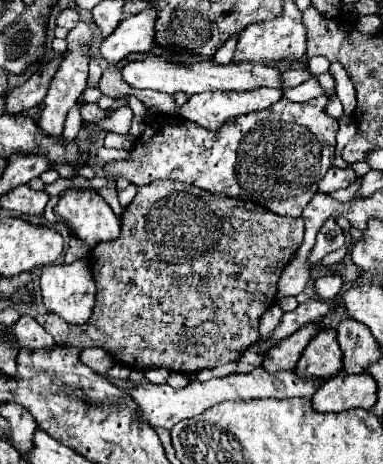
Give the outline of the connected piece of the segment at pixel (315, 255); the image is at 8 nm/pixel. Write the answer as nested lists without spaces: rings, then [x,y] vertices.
[[[328,219],[324,223],[324,227],[320,229],[320,233],[316,235],[316,245],[314,245],[312,253],[310,253],[310,265],[322,261],[324,255],[344,247],[344,243],[346,243],[346,239],[344,239],[342,229],[336,225],[334,219]]]

